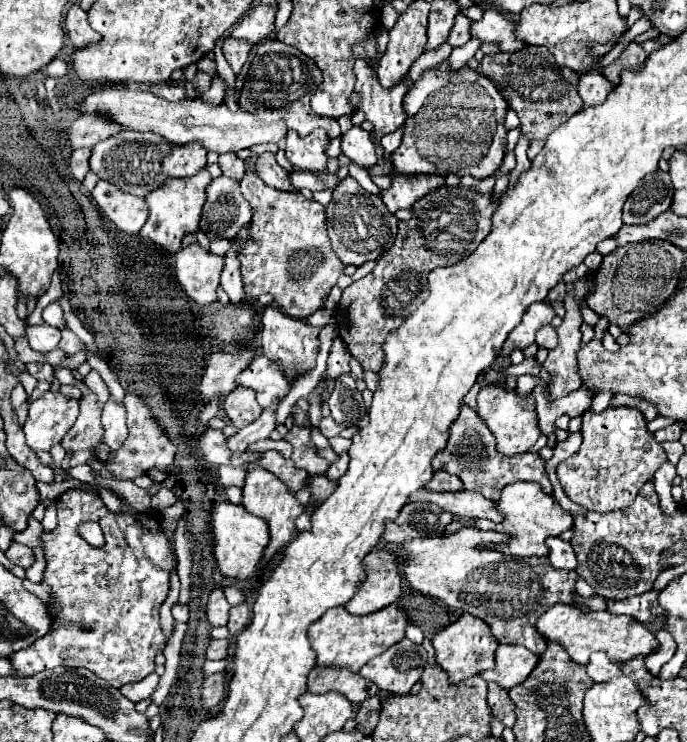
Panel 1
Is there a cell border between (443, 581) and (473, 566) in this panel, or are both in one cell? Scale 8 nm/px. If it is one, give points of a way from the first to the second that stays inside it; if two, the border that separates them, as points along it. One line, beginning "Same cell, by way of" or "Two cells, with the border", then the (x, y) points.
Same cell, by way of (453, 571)

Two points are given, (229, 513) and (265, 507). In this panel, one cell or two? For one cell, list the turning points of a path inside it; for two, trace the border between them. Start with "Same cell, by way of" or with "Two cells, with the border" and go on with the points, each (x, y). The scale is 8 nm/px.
Two cells, with the border (241, 504), (244, 505), (244, 508), (250, 514), (263, 518), (268, 525), (270, 541), (261, 559), (262, 566)

